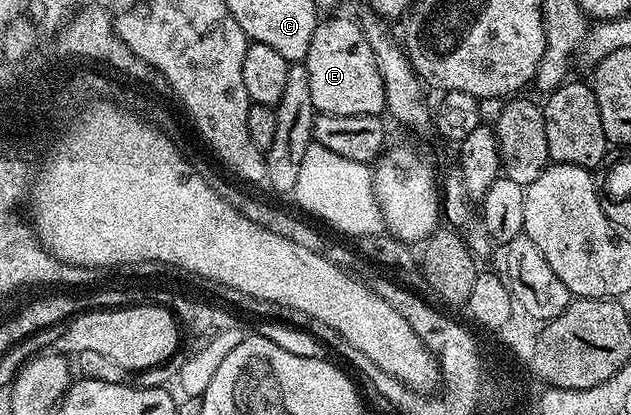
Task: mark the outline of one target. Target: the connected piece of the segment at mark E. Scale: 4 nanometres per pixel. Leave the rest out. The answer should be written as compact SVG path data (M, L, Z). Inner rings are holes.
M335 16L332 20L320 19L313 30L313 42L309 42L309 50L305 61L309 70L309 90L313 90L313 106L316 113L337 114L338 116L377 116L382 117L387 107L385 86L381 82L381 70L377 70L377 58L373 58L373 50L369 42L365 42L365 34L354 19L346 20L343 16Z

